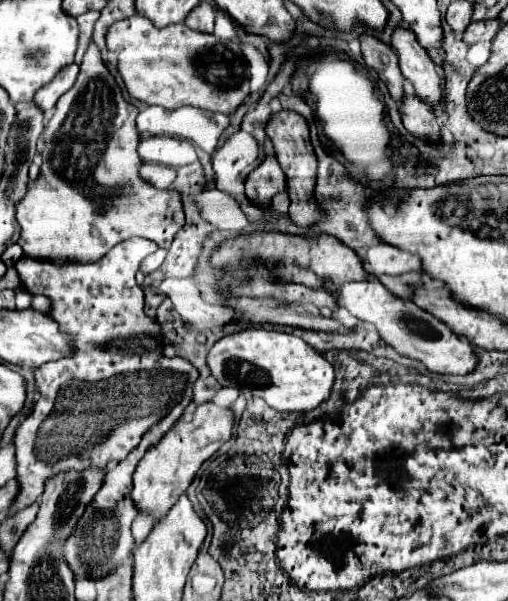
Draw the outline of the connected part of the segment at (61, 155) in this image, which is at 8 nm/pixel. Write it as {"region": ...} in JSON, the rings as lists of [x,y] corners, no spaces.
{"region":[[[90,40],[90,46],[82,58],[82,64],[80,64],[80,74],[76,78],[76,84],[72,86],[72,90],[68,90],[60,102],[56,104],[56,112],[54,116],[48,120],[46,124],[46,148],[42,150],[42,168],[40,168],[40,176],[36,182],[30,182],[28,186],[28,192],[26,196],[20,200],[20,204],[16,206],[16,220],[22,228],[20,232],[20,240],[18,244],[22,246],[24,254],[30,256],[30,258],[44,258],[48,262],[96,262],[100,260],[110,248],[114,248],[118,242],[126,240],[126,238],[132,238],[132,236],[142,236],[142,238],[148,238],[152,242],[156,242],[162,250],[168,250],[176,232],[184,226],[184,204],[182,204],[182,196],[178,190],[172,190],[172,188],[154,188],[150,182],[146,182],[142,176],[140,176],[140,166],[144,164],[144,160],[140,158],[138,154],[138,144],[140,144],[140,132],[136,130],[136,114],[138,114],[138,108],[136,106],[130,106],[124,96],[122,96],[122,90],[120,86],[116,84],[114,76],[108,72],[102,56],[100,56],[100,50],[96,50],[96,44],[94,40]]]}

